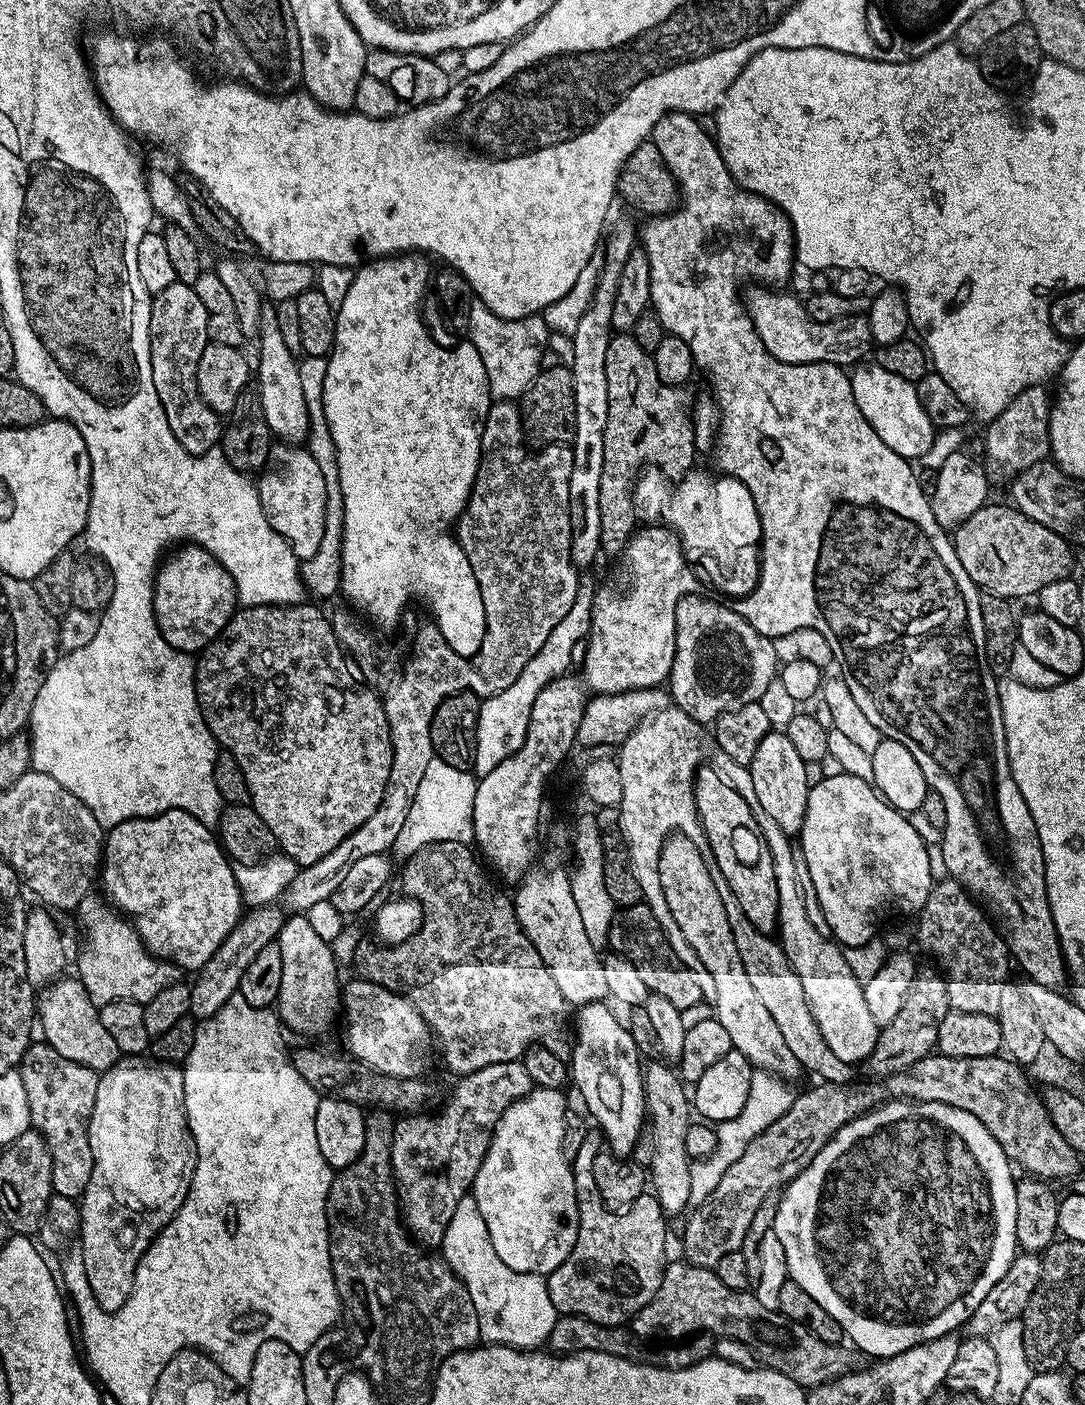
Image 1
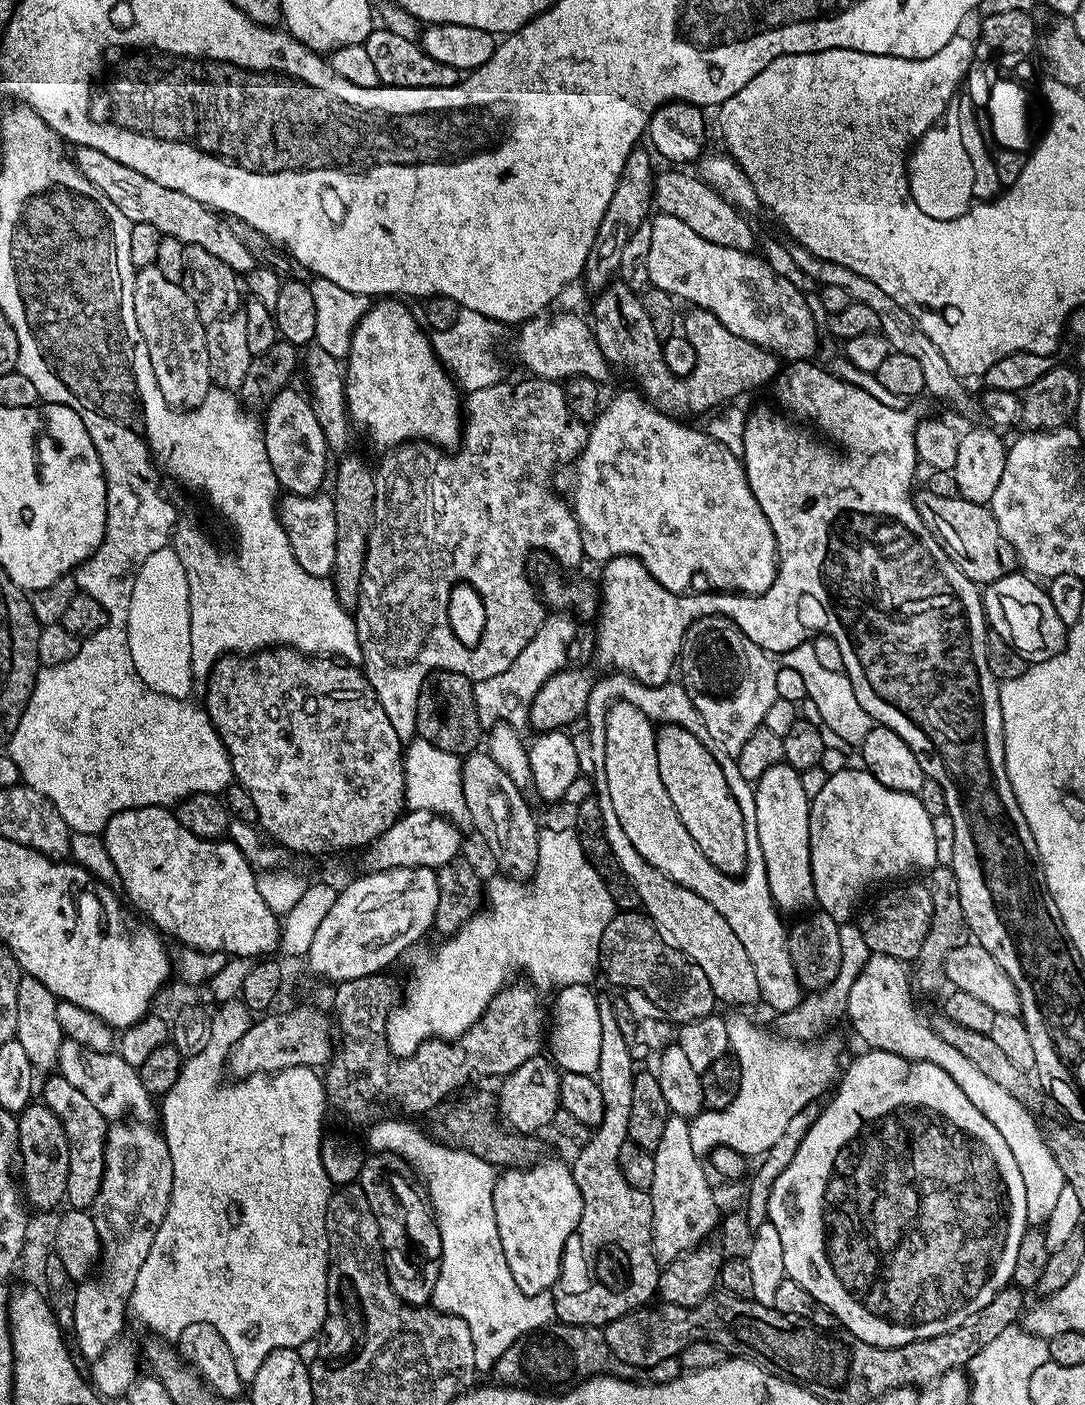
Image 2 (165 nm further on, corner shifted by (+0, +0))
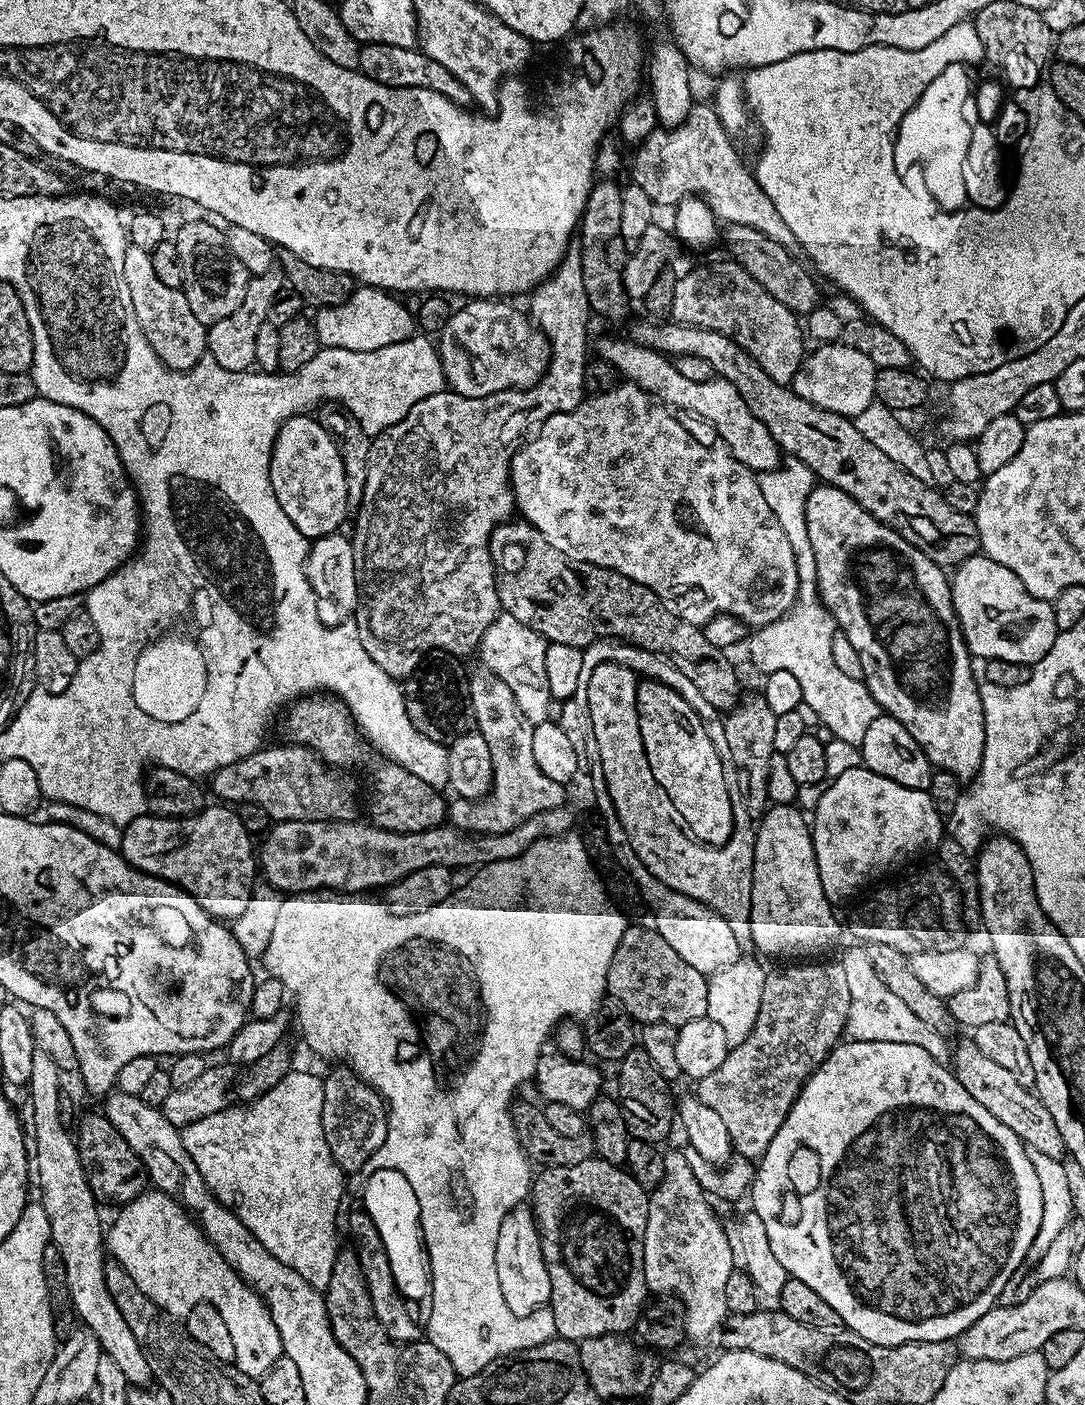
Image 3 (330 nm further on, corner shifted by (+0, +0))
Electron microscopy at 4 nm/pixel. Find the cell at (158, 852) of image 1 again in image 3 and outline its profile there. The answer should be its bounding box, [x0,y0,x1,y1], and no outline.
[119,806,258,922]

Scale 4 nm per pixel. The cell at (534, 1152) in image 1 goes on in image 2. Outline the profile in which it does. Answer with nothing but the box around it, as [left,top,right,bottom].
[494,1158,583,1296]

